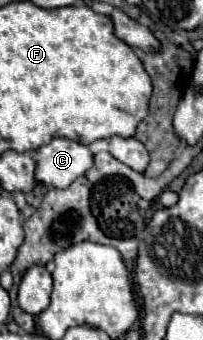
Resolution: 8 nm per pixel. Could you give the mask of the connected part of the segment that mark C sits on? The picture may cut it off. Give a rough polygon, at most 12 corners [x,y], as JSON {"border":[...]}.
{"border":[[53,138],[37,150],[37,182],[67,188],[93,166],[89,146]]}

